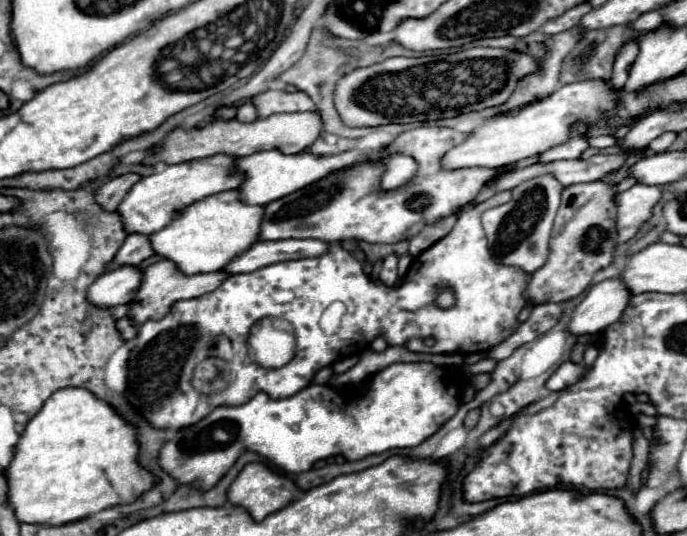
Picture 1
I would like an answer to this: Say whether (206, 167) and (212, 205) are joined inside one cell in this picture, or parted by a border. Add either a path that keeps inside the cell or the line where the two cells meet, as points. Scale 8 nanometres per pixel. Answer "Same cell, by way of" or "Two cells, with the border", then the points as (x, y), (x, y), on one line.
Two cells, with the border (174, 212), (177, 208), (188, 206), (188, 203), (199, 202), (200, 199), (207, 198), (208, 195), (218, 194), (219, 192), (229, 190), (236, 191)

